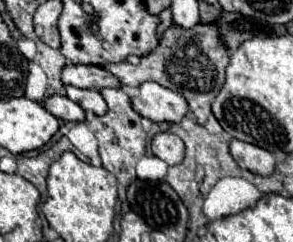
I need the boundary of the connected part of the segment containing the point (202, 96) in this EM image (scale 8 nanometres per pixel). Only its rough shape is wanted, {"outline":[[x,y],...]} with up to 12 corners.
{"outline":[[211,23],[171,25],[139,65],[103,65],[123,85],[181,93],[197,123],[225,83]]}

